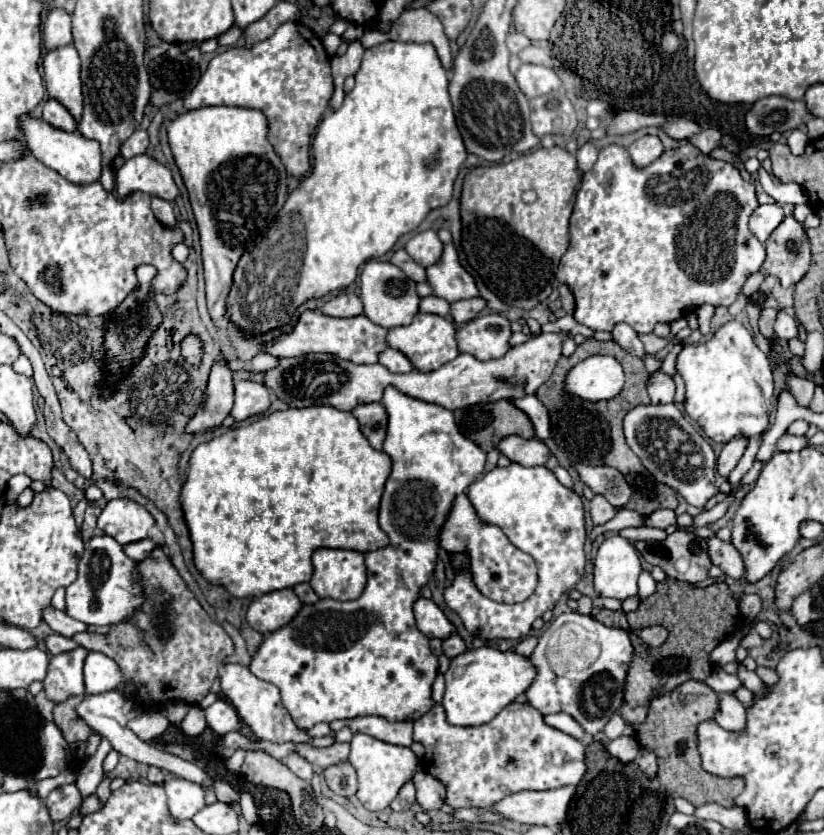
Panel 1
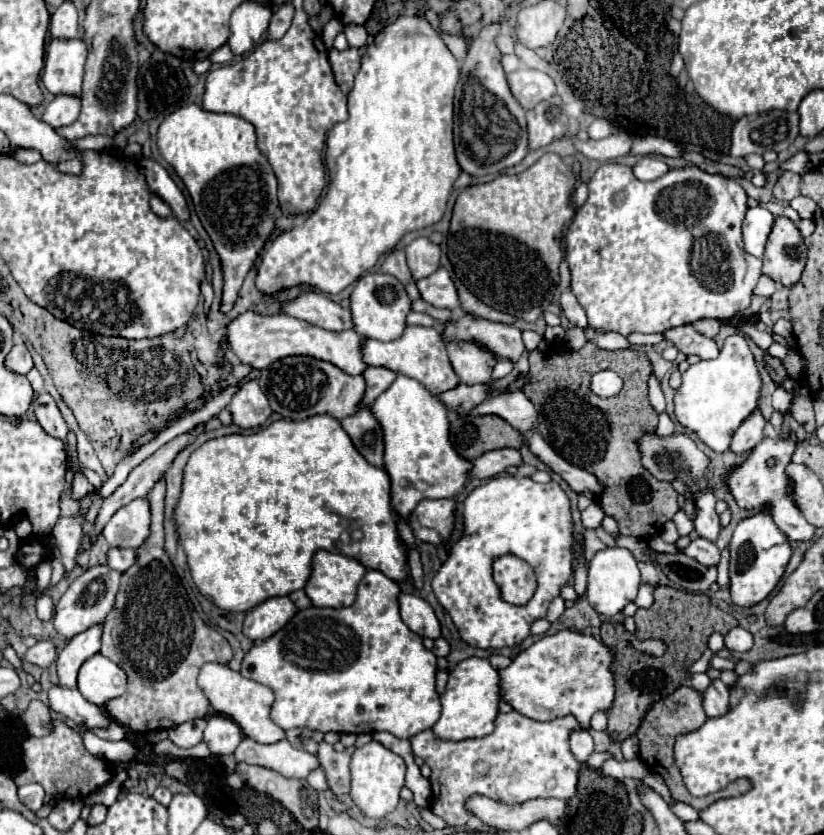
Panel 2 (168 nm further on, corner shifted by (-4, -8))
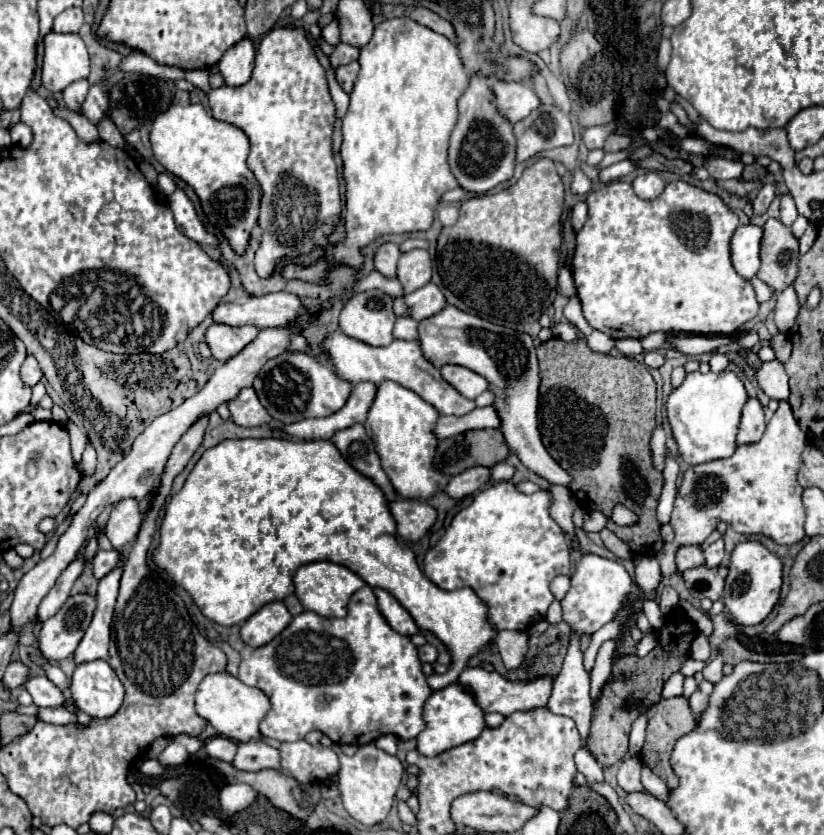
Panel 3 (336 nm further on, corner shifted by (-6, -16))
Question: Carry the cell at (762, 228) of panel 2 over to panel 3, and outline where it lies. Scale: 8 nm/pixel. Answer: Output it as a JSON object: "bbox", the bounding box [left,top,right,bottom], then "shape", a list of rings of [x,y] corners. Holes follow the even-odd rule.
{"bbox":[732,224,764,278],"shape":[[[756,224],[740,226],[732,236],[732,264],[736,272],[744,278],[754,278],[760,270],[760,240],[764,236],[764,228]]]}

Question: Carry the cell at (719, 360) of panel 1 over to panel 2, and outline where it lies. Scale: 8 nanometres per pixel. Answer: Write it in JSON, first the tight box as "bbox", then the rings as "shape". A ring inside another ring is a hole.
{"bbox":[674,334,762,452],"shape":[[[732,334],[726,338],[716,360],[700,360],[682,374],[682,384],[674,394],[676,420],[686,430],[694,432],[708,448],[724,452],[730,448],[734,430],[750,412],[754,412],[754,408],[758,408],[760,386],[762,380],[746,338]]]}

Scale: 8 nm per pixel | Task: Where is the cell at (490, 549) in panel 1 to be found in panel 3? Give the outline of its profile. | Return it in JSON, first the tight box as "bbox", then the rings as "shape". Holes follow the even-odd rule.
{"bbox":[390,500,438,542],"shape":[[[396,500],[390,504],[390,512],[398,524],[398,534],[406,542],[418,542],[438,520],[438,512],[428,502],[418,500]]]}

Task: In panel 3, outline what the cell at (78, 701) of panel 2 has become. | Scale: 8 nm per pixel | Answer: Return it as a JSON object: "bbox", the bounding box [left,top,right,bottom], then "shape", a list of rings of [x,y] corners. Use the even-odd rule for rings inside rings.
{"bbox":[26,676,68,708],"shape":[[[32,676],[26,680],[26,690],[32,694],[34,704],[40,708],[64,708],[68,706],[68,698],[64,692],[46,676]]]}

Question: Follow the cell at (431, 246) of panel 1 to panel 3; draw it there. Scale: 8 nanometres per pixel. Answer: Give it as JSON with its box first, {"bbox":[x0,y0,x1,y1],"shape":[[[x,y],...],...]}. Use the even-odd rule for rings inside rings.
{"bbox":[398,250,432,294],"shape":[[[410,250],[398,260],[398,280],[404,286],[404,292],[410,294],[426,286],[432,278],[432,258],[428,250]]]}

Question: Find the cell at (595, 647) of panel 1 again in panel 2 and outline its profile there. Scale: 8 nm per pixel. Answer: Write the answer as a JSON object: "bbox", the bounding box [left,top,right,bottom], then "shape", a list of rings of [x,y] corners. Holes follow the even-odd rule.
{"bbox":[498,630,614,728],"shape":[[[562,630],[554,636],[544,636],[542,640],[534,642],[530,648],[522,650],[508,668],[498,670],[500,676],[500,698],[510,704],[516,712],[532,718],[532,720],[552,720],[558,716],[574,714],[582,728],[590,728],[590,718],[596,710],[608,710],[614,700],[614,674],[610,672],[612,652],[602,642],[592,636],[584,636],[578,632]]]}

